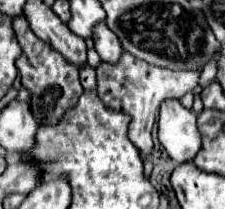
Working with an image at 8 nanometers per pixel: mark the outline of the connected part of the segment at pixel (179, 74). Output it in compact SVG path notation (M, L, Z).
M121 53L117 63L105 63L101 61L97 65L97 91L99 97L105 99L105 105L113 109L121 109L131 115L129 123L129 139L139 149L141 159L145 161L153 151L153 139L151 131L159 113L159 105L163 99L179 99L185 93L193 91L197 87L199 73L193 71L169 71L169 69L157 69L129 53Z

